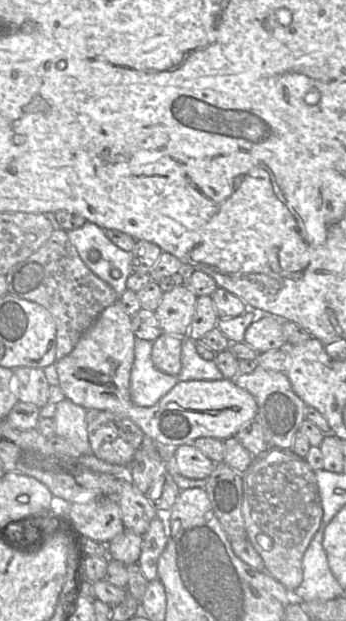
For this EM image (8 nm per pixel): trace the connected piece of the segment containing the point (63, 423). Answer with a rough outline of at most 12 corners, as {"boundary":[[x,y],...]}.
{"boundary":[[65,398],[56,404],[56,435],[92,454],[87,409]]}

